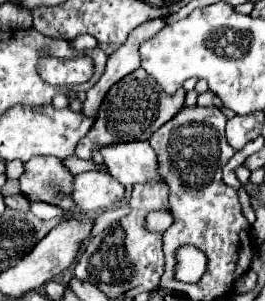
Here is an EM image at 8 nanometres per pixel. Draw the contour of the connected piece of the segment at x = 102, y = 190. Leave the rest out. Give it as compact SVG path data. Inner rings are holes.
M93 170L75 176L73 200L87 214L119 206L123 198L125 188L119 186L119 182L115 182L115 178L111 178L109 174Z

